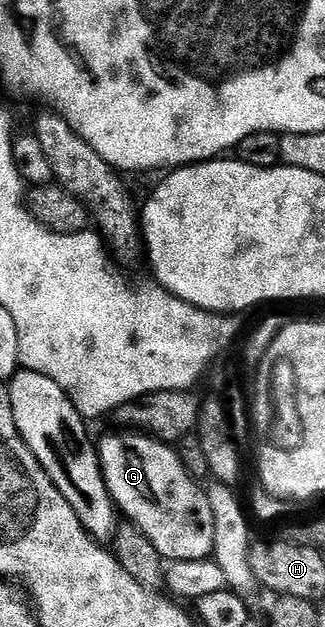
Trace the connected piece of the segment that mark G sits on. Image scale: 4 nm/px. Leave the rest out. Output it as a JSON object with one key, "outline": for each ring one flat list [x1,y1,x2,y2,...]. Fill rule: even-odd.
{"outline":[[123,431,127,433,111,433,108,437,98,438,97,448,99,450,99,466,103,468,103,478,107,484,109,495,115,501,115,508,121,514,124,513,126,520,134,525,136,529,140,529,145,536,153,543,153,547,157,547,157,551,168,562,173,561,206,561,215,552,215,540,213,539,213,507,209,507,209,499,207,498,204,486,196,478,188,473,187,468,183,466,183,458,170,444,157,441,154,437,142,431]]}

